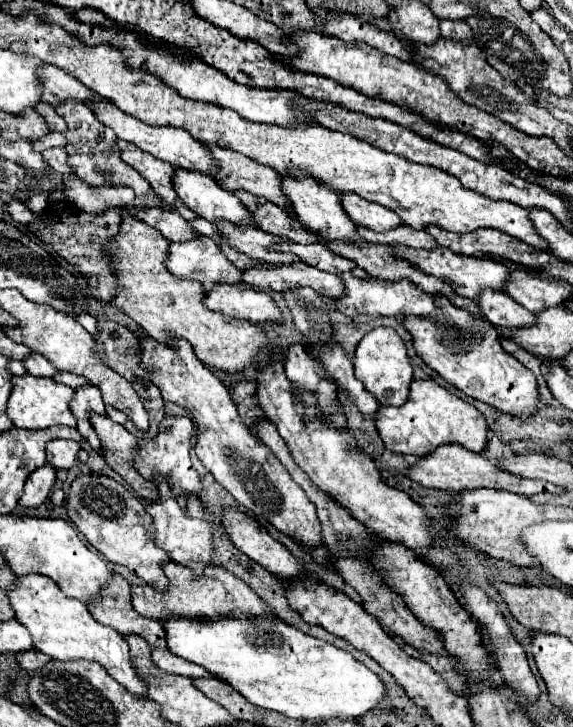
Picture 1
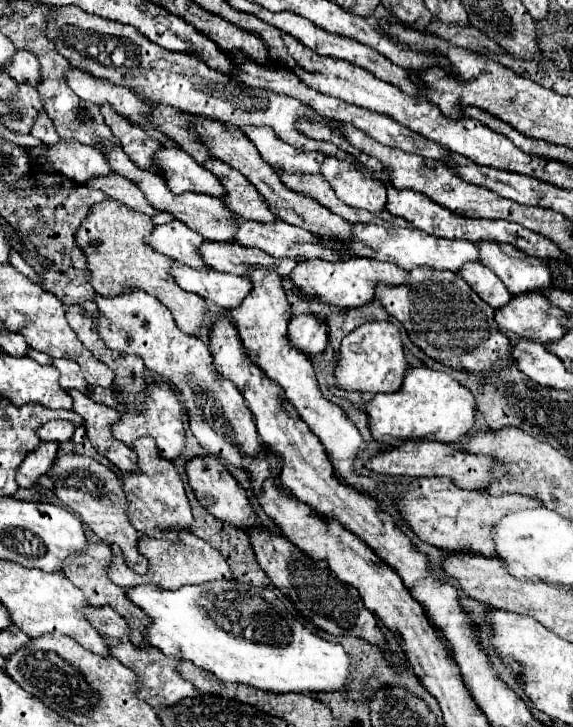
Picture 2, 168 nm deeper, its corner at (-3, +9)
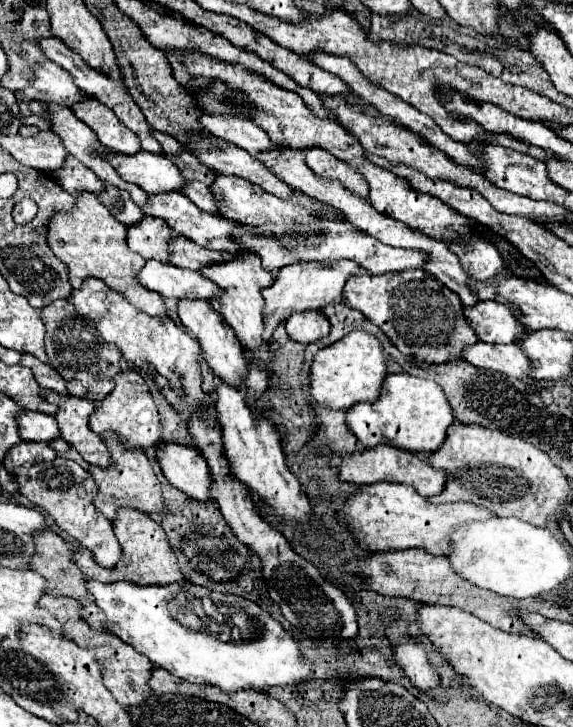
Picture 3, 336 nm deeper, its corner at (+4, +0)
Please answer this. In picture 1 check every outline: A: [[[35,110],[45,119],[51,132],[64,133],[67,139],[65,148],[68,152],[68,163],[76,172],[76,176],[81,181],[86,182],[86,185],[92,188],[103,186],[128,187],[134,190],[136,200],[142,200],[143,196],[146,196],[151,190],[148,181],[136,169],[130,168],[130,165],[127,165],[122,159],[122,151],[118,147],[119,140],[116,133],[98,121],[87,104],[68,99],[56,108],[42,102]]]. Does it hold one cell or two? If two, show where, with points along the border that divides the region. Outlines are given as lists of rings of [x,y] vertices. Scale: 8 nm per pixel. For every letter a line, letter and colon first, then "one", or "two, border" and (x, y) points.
A: two, border (56, 108), (55, 110), (65, 121), (66, 129), (64, 132)

